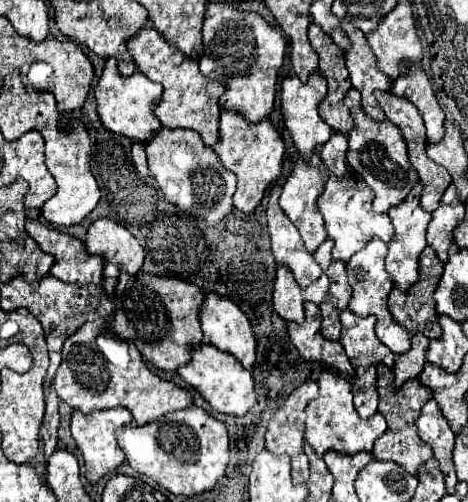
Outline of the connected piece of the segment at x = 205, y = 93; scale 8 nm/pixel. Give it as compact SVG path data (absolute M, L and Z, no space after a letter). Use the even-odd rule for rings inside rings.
M145 27L137 37L133 37L127 43L127 49L133 55L139 71L145 73L151 81L157 81L163 85L163 101L155 107L155 115L163 123L163 127L193 129L201 135L207 147L213 147L215 143L219 143L221 107L217 101L225 93L223 85L219 81L211 81L203 77L197 61L185 57L175 45L167 43L161 37L161 33L157 33L157 29Z

